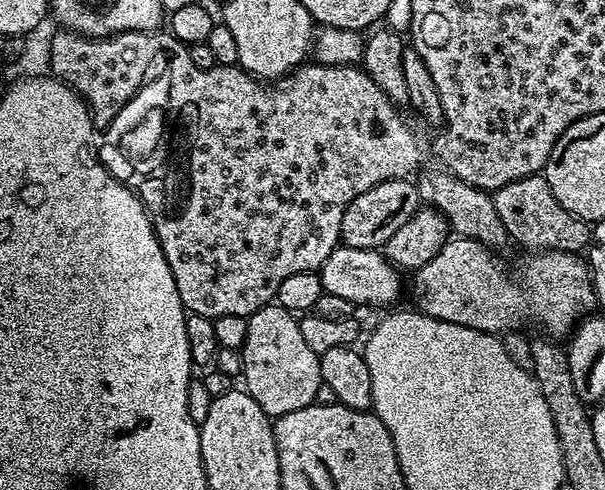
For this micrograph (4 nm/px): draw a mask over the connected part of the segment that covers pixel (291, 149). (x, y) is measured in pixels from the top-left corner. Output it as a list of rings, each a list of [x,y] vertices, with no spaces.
[[[152,30],[150,32],[119,32],[115,36],[80,36],[76,35],[74,37],[75,44],[63,44],[55,42],[49,51],[49,62],[50,75],[54,76],[57,80],[62,80],[63,83],[68,84],[68,86],[76,92],[77,95],[82,96],[84,100],[87,101],[87,110],[91,114],[91,123],[95,125],[96,129],[106,130],[115,118],[115,111],[125,100],[127,96],[137,88],[139,80],[141,80],[141,74],[143,74],[143,64],[149,62],[151,56],[175,56],[175,60],[171,60],[171,72],[167,72],[167,76],[163,76],[163,80],[155,80],[155,84],[151,84],[151,88],[147,88],[147,92],[143,92],[143,96],[139,96],[139,100],[135,100],[135,104],[151,104],[151,108],[155,108],[155,112],[151,112],[151,116],[159,116],[157,112],[161,110],[161,106],[169,106],[169,98],[175,96],[175,94],[183,94],[189,98],[189,104],[187,104],[187,110],[183,110],[183,106],[179,106],[179,116],[183,118],[183,122],[189,126],[187,130],[183,130],[179,126],[179,130],[183,132],[183,136],[187,140],[171,140],[171,146],[157,146],[155,156],[151,156],[144,160],[134,161],[133,169],[131,172],[131,180],[129,179],[129,184],[132,189],[137,193],[140,200],[146,205],[147,215],[151,218],[151,225],[155,228],[155,237],[157,242],[161,246],[161,250],[165,254],[165,262],[169,262],[169,270],[173,270],[173,278],[177,282],[177,294],[181,294],[181,302],[184,308],[187,309],[190,314],[201,314],[202,316],[217,317],[224,316],[225,314],[237,314],[238,316],[249,317],[257,310],[261,310],[267,304],[272,303],[275,300],[275,295],[277,290],[281,286],[281,282],[285,282],[285,278],[289,278],[293,274],[301,274],[302,272],[314,272],[322,268],[325,258],[329,258],[329,254],[334,248],[340,247],[341,237],[339,231],[341,230],[341,218],[345,214],[345,210],[349,206],[349,202],[353,202],[353,198],[357,198],[357,194],[365,194],[365,190],[369,190],[373,186],[377,186],[381,182],[386,180],[401,180],[410,177],[412,174],[420,167],[419,164],[419,140],[415,137],[415,132],[398,116],[396,105],[392,104],[390,100],[387,99],[386,94],[381,90],[381,86],[377,86],[373,82],[373,78],[369,78],[367,73],[360,70],[358,67],[349,64],[320,64],[318,62],[304,62],[297,68],[291,69],[286,76],[279,77],[278,80],[274,82],[264,82],[257,76],[251,75],[250,72],[246,72],[244,68],[238,67],[233,64],[220,64],[216,67],[210,68],[209,70],[201,70],[201,66],[193,66],[193,58],[189,58],[187,53],[187,48],[185,45],[179,41],[176,36],[172,36],[170,31],[167,30]]]

